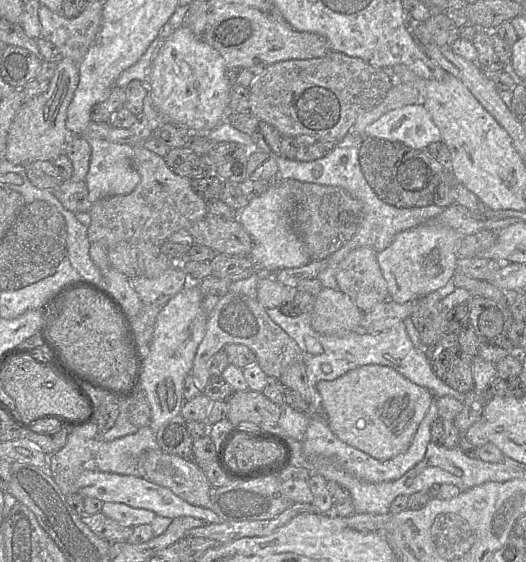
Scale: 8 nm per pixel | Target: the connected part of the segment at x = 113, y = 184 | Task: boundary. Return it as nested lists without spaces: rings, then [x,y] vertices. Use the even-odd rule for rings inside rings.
[[[102,138],[84,139],[91,146],[90,165],[85,178],[91,204],[105,197],[130,194],[140,181],[140,176],[132,165],[135,146],[113,143]]]

